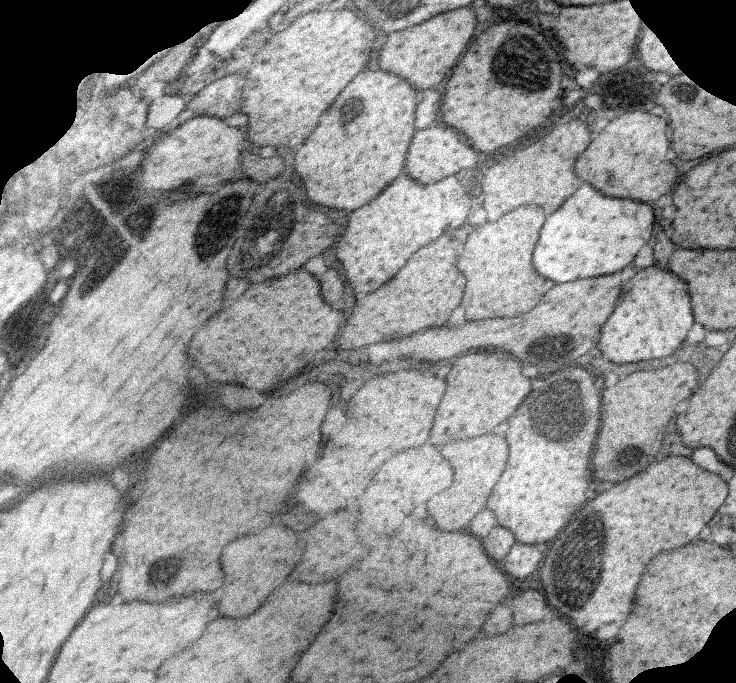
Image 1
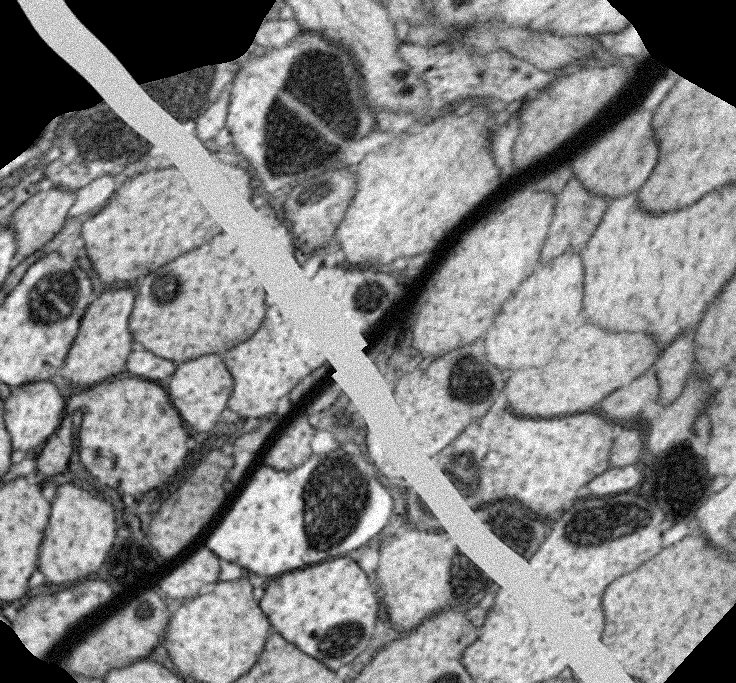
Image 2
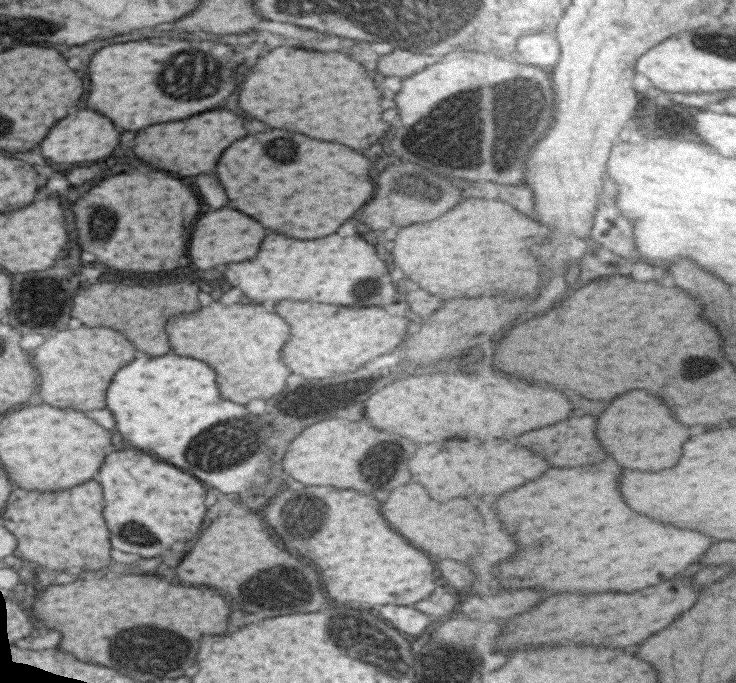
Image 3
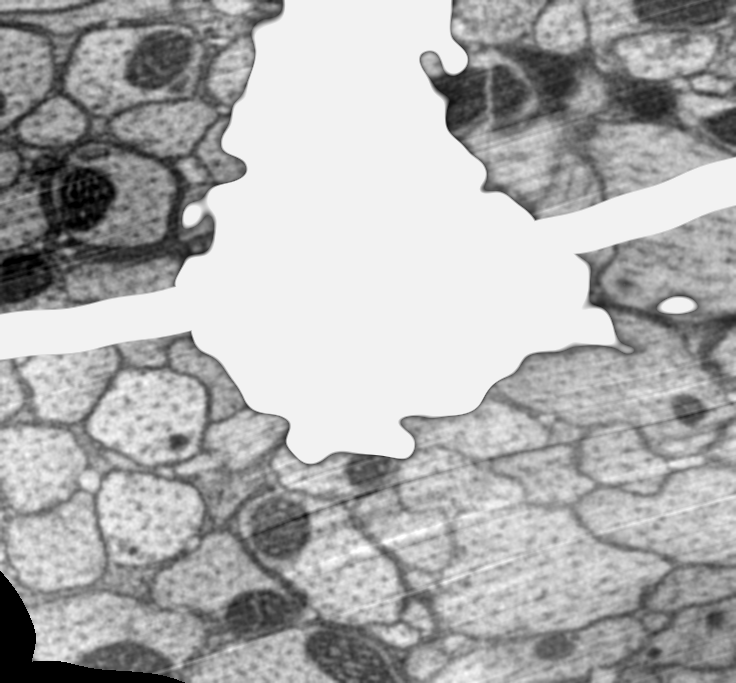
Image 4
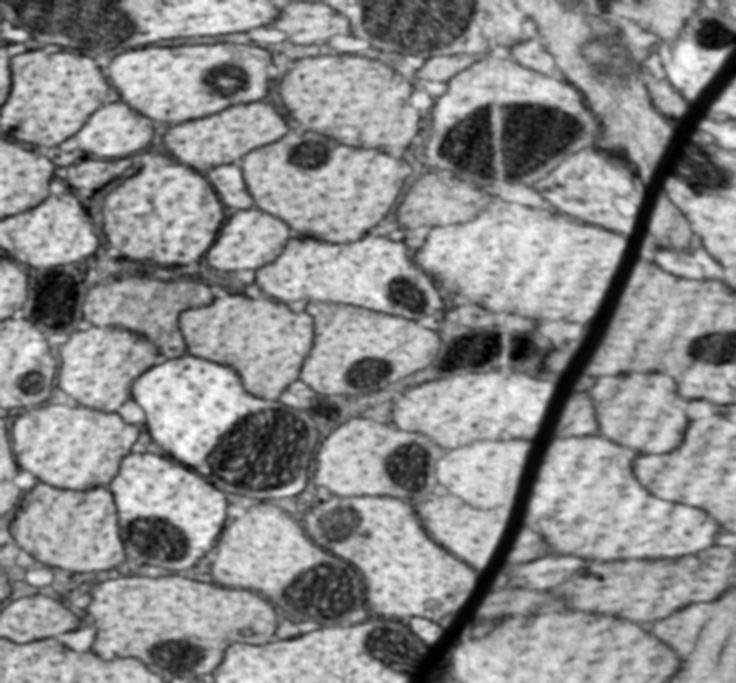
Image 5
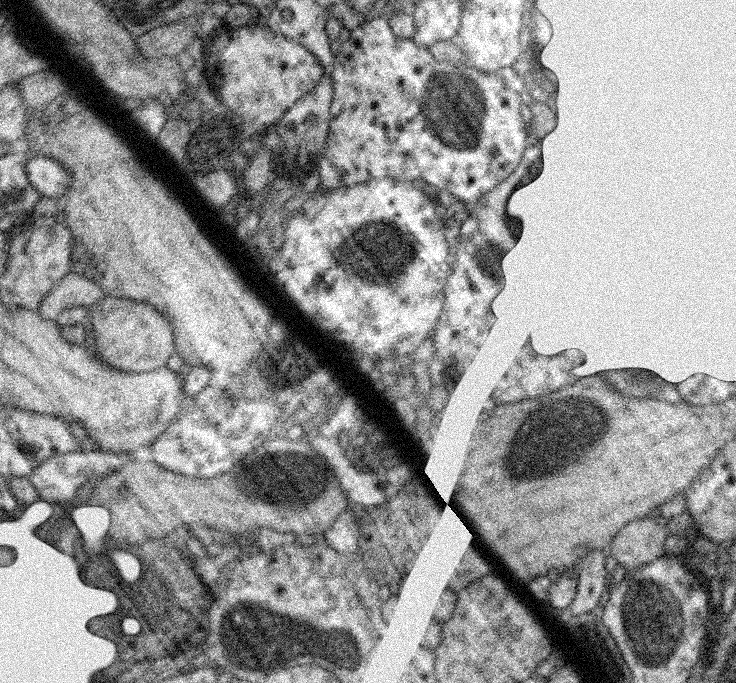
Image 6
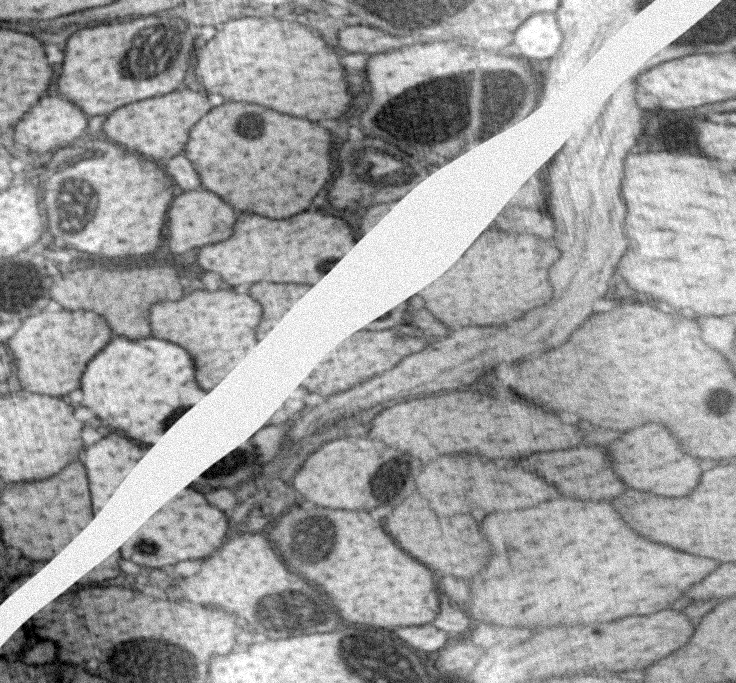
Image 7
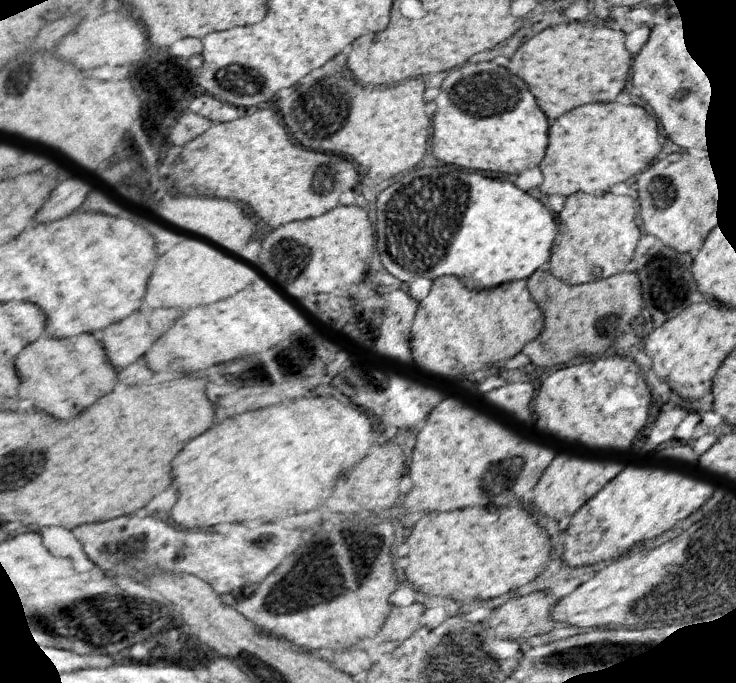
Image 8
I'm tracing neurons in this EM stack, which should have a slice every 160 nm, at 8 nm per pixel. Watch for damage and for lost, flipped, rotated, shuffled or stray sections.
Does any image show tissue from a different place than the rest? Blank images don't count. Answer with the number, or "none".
6

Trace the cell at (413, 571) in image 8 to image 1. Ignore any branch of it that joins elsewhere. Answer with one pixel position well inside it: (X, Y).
(293, 79)

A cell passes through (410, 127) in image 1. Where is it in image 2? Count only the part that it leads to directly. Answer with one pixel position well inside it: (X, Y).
(213, 299)

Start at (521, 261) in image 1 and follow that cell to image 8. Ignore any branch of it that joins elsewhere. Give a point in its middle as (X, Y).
(454, 330)

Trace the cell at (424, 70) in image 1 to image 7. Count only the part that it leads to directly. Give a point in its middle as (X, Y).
(153, 127)

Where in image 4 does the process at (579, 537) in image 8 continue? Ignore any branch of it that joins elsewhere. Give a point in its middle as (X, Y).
(111, 70)

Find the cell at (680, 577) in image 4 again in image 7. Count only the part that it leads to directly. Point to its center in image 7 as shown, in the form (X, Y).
(731, 580)

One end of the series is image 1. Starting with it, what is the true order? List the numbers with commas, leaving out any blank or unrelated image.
1, 4, 7, 3, 2, 5, 8

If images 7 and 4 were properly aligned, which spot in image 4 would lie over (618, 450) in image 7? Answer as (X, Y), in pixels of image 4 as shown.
(596, 444)

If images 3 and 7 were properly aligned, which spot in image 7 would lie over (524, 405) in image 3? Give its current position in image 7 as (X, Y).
(541, 423)

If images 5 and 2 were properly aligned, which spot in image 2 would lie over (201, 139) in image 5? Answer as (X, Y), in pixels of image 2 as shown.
(94, 346)

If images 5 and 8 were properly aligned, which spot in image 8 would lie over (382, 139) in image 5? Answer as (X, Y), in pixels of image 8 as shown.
(450, 521)

